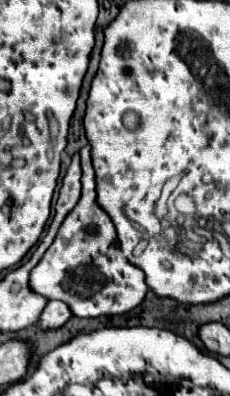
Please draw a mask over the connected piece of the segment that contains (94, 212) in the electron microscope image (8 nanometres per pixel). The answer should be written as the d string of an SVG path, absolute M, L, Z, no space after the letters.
M88 145L80 151L80 157L82 197L64 219L54 243L30 273L30 289L46 299L64 301L74 317L124 315L142 303L148 287L144 283L142 271L126 263L126 257L122 255L122 251L118 251L114 225L96 203L96 183Z

